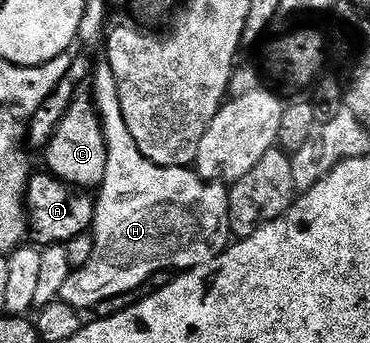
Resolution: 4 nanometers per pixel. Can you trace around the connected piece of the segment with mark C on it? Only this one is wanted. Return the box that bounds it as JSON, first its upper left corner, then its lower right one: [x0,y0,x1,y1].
[45,97,107,189]

